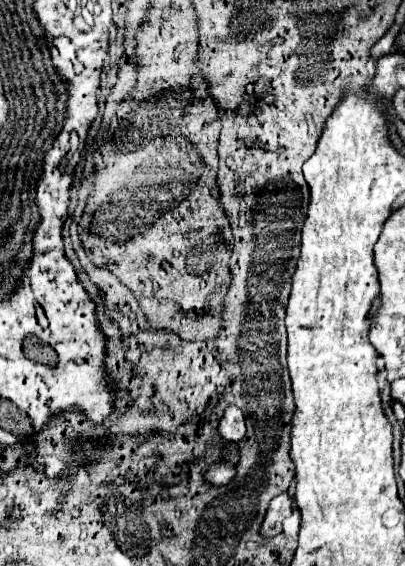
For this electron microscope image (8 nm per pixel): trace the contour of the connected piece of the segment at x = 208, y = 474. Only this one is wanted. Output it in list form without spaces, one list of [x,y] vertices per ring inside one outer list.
[[[218,462],[218,464],[212,464],[206,472],[204,472],[204,480],[210,484],[210,486],[228,486],[236,476],[236,468],[228,462]]]

